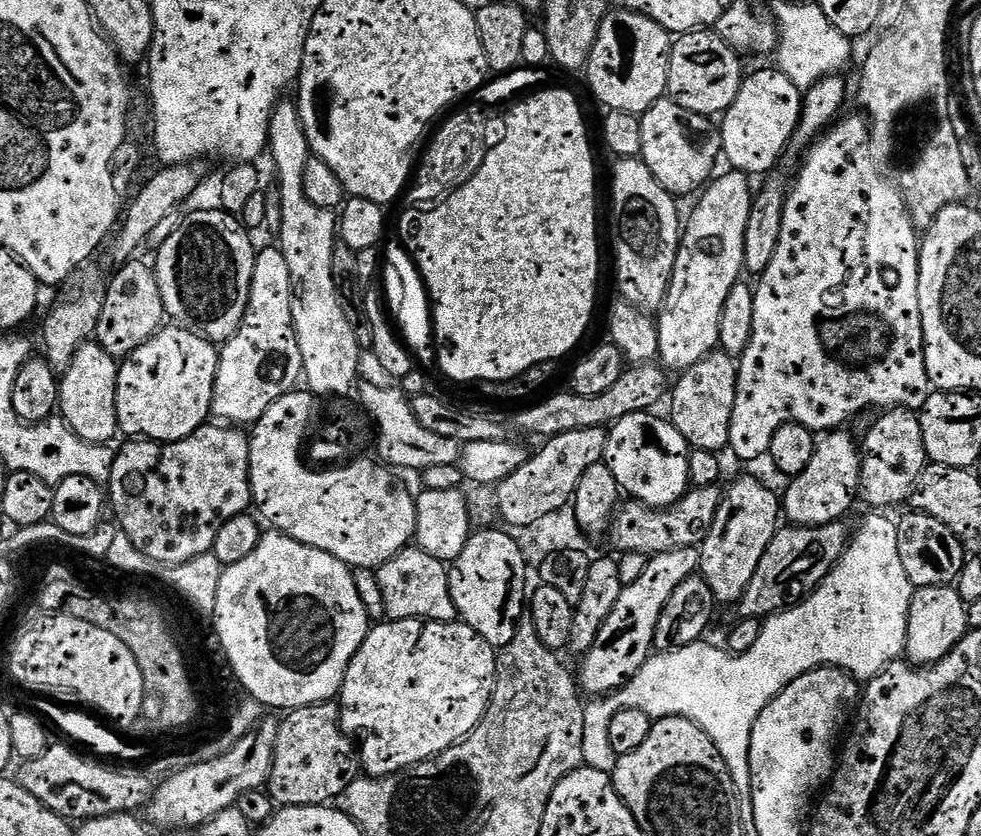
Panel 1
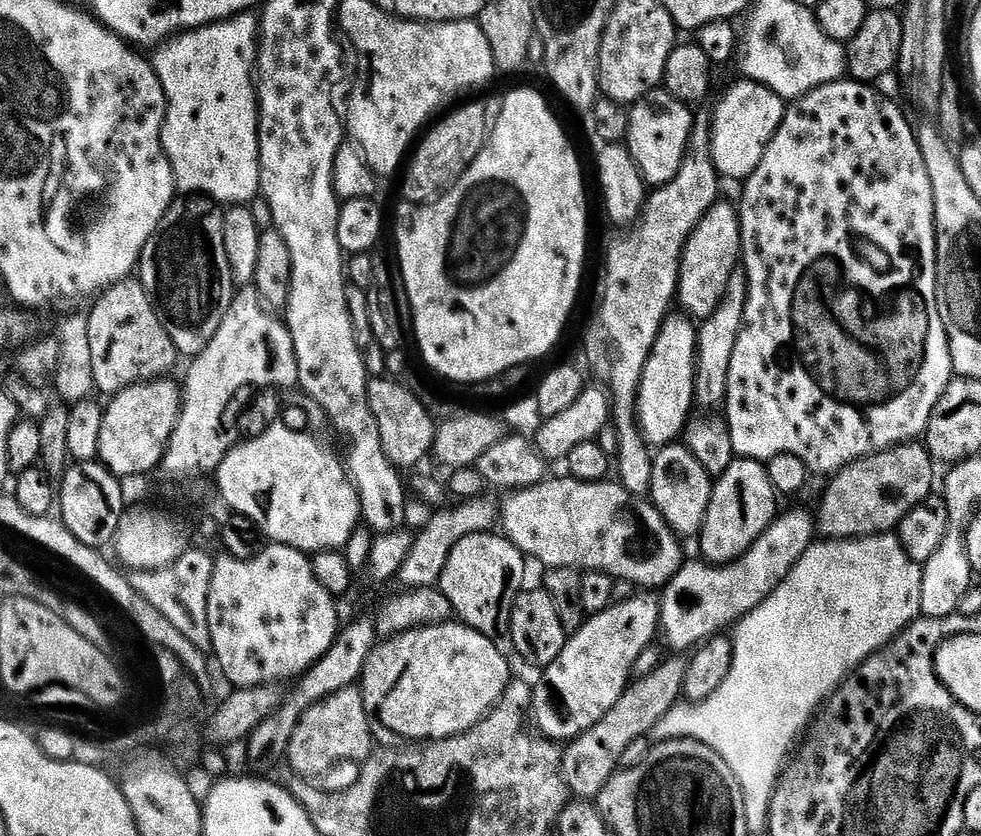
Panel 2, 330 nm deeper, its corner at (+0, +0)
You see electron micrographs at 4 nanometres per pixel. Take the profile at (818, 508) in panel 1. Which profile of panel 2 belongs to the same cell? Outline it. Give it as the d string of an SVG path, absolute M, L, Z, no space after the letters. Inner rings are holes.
M796 508L785 516L784 513L777 515L772 525L730 564L681 563L659 597L658 632L662 640L664 636L674 651L687 653L705 640L731 629L742 617L750 614L750 610L757 608L786 578L786 574L790 574L798 558L802 558L804 551L814 543L813 534L813 513Z

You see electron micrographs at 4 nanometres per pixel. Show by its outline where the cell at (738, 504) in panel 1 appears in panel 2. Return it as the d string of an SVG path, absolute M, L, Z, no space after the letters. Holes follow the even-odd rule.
M743 458L733 459L732 465L712 485L710 506L706 510L704 524L698 533L700 552L704 555L701 557L709 564L730 564L733 560L738 559L776 519L778 515L776 500L778 501L778 493L772 489L768 469L761 461Z

